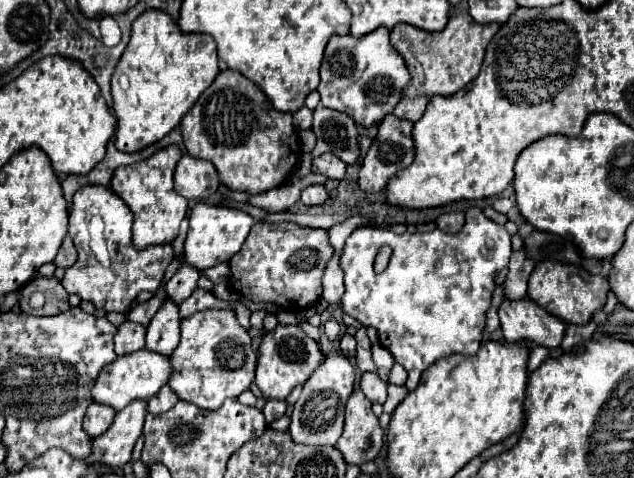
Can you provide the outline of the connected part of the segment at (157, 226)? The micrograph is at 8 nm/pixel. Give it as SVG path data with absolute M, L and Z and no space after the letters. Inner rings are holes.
M171 144L151 158L135 162L133 166L119 166L111 178L111 190L123 198L123 202L131 208L133 220L133 246L147 248L151 244L173 242L179 234L179 224L187 212L187 200L175 192L173 188L173 172L183 156L177 144Z

